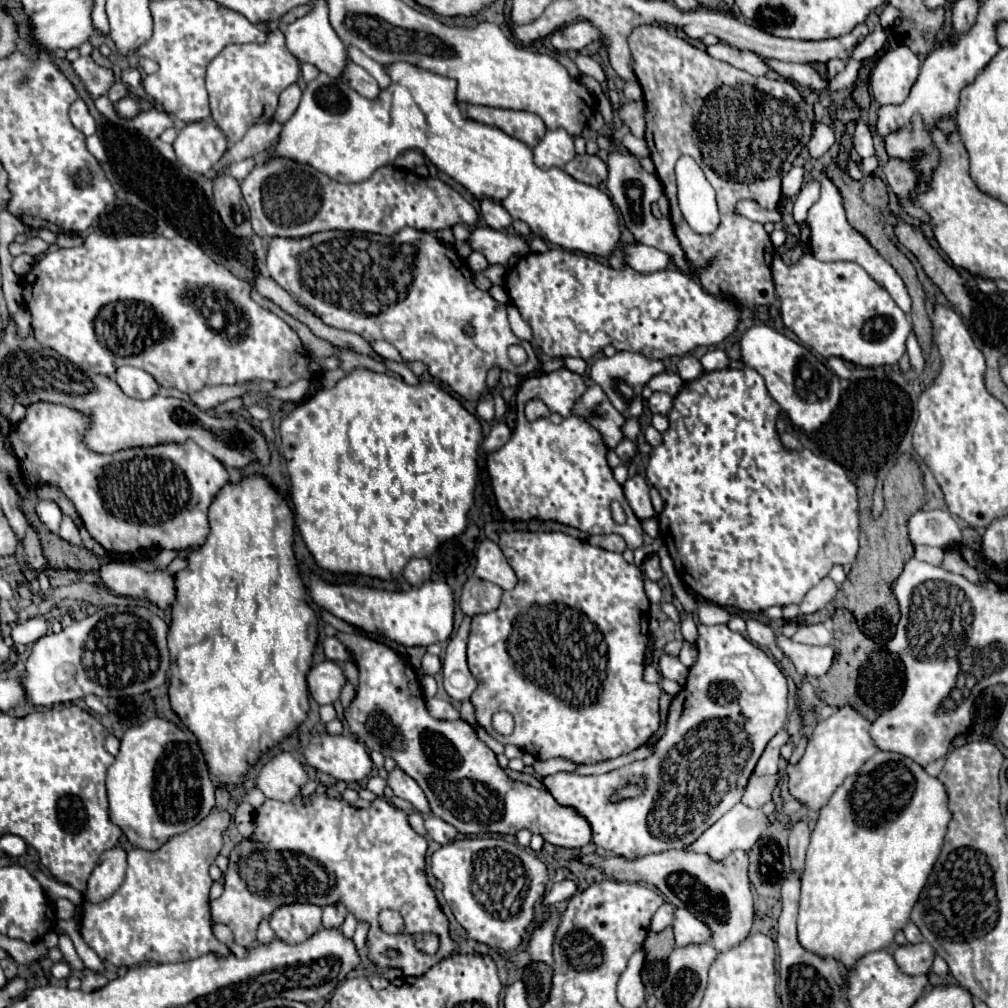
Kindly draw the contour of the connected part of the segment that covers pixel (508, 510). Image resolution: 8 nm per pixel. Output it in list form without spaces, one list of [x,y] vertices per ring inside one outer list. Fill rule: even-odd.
[[[566,368],[526,378],[518,390],[516,400],[516,428],[510,440],[496,452],[488,454],[488,476],[496,496],[496,506],[506,520],[552,520],[586,534],[620,534],[628,548],[642,546],[644,530],[640,520],[628,506],[622,486],[614,480],[608,466],[608,448],[600,432],[588,424],[586,418],[572,412],[574,404],[586,392],[584,378]],[[540,398],[550,412],[560,414],[562,422],[552,424],[548,418],[528,422],[524,418],[524,404]],[[610,500],[618,500],[624,508],[626,522],[620,526],[610,516]]]

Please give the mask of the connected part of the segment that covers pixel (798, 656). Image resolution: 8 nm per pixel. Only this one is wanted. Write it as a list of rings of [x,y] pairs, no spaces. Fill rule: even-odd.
[[[774,626],[774,634],[776,634],[778,648],[782,648],[782,652],[792,658],[800,676],[820,678],[830,670],[832,658],[834,658],[834,646],[832,644],[828,644],[828,646],[796,644],[788,636],[782,634],[780,626]]]

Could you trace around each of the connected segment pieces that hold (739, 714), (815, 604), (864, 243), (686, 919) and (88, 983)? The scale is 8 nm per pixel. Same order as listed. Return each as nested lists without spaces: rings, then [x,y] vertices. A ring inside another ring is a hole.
[[[698,624],[698,660],[690,668],[684,688],[674,696],[670,704],[666,734],[656,742],[656,750],[642,762],[632,762],[620,770],[600,776],[576,776],[570,772],[558,772],[544,778],[544,786],[554,798],[576,808],[592,826],[592,842],[628,860],[644,858],[648,854],[660,854],[670,848],[688,848],[706,832],[724,812],[740,802],[742,792],[758,758],[762,756],[770,738],[786,726],[788,720],[788,688],[786,676],[776,662],[766,656],[758,646],[750,644],[742,634],[728,630],[726,624],[702,626]],[[640,776],[648,778],[646,792],[636,800],[608,802],[608,796],[626,782],[638,782]]]
[[[824,578],[820,584],[816,584],[814,588],[808,590],[808,594],[804,596],[804,600],[800,604],[800,612],[814,614],[814,612],[822,610],[836,596],[836,590],[838,590],[838,586],[830,578]]]
[[[814,166],[810,170],[810,180],[818,180],[820,182],[820,198],[818,202],[808,210],[808,228],[810,228],[810,252],[814,258],[822,260],[822,262],[834,262],[834,260],[850,260],[860,264],[882,288],[888,290],[888,294],[892,296],[892,300],[898,304],[898,308],[910,316],[910,296],[908,290],[904,288],[904,282],[900,278],[900,274],[876,252],[876,248],[872,248],[872,244],[868,244],[868,240],[856,232],[846,216],[844,216],[844,208],[842,208],[842,200],[840,200],[840,192],[836,192],[836,186],[828,180],[828,176],[824,176],[824,172]]]
[[[680,908],[674,912],[672,920],[672,930],[676,938],[676,946],[688,946],[688,944],[700,944],[700,942],[710,942],[710,932],[708,926],[696,920],[688,910]]]
[[[86,972],[84,976],[82,976],[82,986],[80,986],[80,990],[82,992],[92,992],[92,990],[96,990],[96,988],[102,988],[104,984],[106,984],[108,980],[106,980],[106,976],[102,976],[102,974],[94,974],[94,972]]]

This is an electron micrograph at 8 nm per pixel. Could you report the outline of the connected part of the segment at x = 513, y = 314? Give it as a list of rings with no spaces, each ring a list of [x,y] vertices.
[[[508,304],[508,320],[510,320],[510,326],[512,326],[512,332],[520,338],[520,340],[532,340],[532,328],[520,318],[518,310]]]

